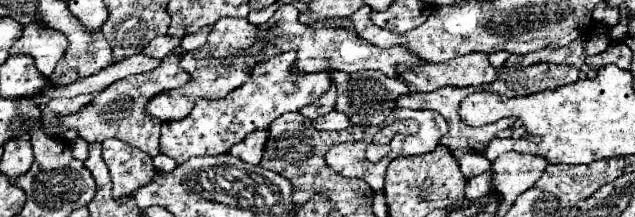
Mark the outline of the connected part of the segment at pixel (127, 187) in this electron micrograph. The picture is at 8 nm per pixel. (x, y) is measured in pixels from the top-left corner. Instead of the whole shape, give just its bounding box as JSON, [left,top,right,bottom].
[102,139,154,199]

